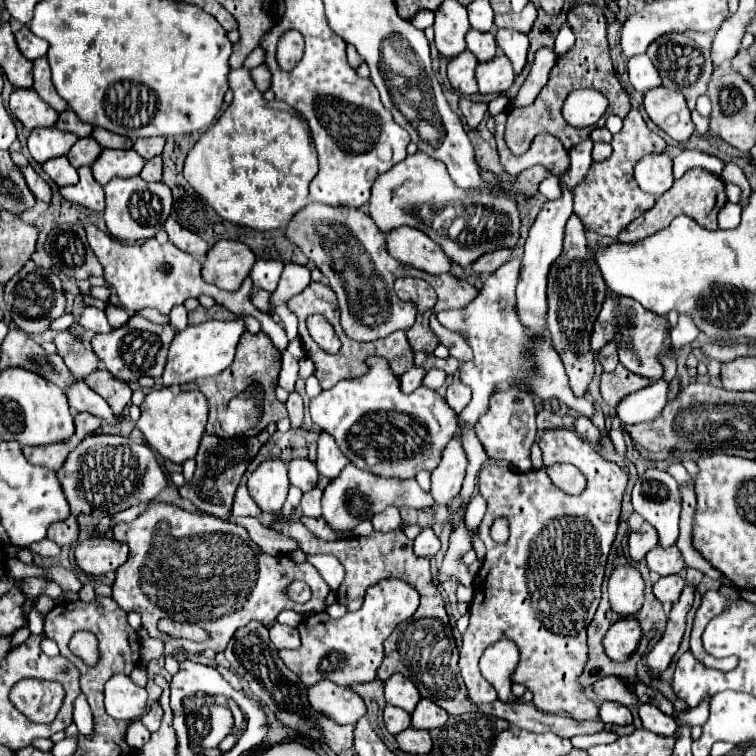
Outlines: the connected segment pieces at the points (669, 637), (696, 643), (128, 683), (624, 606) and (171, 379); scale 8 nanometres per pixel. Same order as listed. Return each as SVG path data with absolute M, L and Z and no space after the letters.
M687 586L681 592L679 602L673 606L673 610L669 614L667 628L665 628L661 640L645 654L647 670L649 670L651 678L655 678L655 680L659 680L663 670L667 670L667 666L671 664L671 658L675 656L675 652L681 644L681 638L685 632L685 616L693 604L693 590L695 590L695 586Z
M707 590L703 594L701 606L695 612L695 622L693 622L693 630L691 630L691 652L693 656L703 662L709 668L717 668L717 670L733 670L737 666L737 658L729 656L723 660L717 660L709 654L703 654L703 646L701 646L701 634L705 630L705 626L709 624L709 620L713 620L717 614L721 614L727 606L727 598L719 592L719 590Z
M115 674L105 684L105 710L117 720L133 720L147 710L147 690L139 688L127 674Z
M619 566L609 578L609 602L619 616L633 616L643 606L643 578L633 566Z
M241 318L231 320L231 322L211 320L205 324L197 324L197 326L187 326L183 332L179 332L175 336L175 340L169 348L167 366L163 372L163 384L165 386L185 384L185 382L193 382L197 378L217 376L223 370L227 370L227 366L231 366L231 362L233 362L235 346L237 346L237 340L243 330L245 330L245 326L243 326Z

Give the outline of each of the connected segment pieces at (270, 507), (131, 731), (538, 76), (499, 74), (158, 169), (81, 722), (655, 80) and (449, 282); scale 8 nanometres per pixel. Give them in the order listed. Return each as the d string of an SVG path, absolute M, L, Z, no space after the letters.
M269 460L261 462L257 470L249 476L247 488L251 498L263 512L277 512L283 508L289 488L287 466L283 460Z
M135 720L135 722L131 722L131 726L127 728L127 742L135 748L135 750L139 750L147 740L149 740L149 736L151 736L151 732L143 726L143 722L139 722L139 720Z
M541 48L535 56L535 62L531 66L531 72L525 80L525 84L521 86L519 94L511 100L511 108L521 108L521 106L529 106L537 94L541 92L541 88L545 86L545 82L549 80L549 72L555 64L555 54L551 48Z
M495 56L489 62L477 64L475 78L479 82L479 94L501 94L511 88L515 72L513 66L509 66L509 58Z
M157 156L157 158L151 158L151 160L145 164L145 168L141 170L139 176L141 176L145 182L157 182L157 180L161 180L161 172L163 172L161 156Z
M81 693L74 701L73 722L77 724L81 734L91 734L93 730L93 718L91 718L91 708L87 704L86 696Z
M647 54L641 56L633 56L627 62L627 74L629 74L629 82L637 92L647 92L651 88L661 86L661 78L659 72L655 70L653 62L647 58Z
M427 274L427 282L437 292L437 310L439 312L465 308L477 296L475 286L471 286L465 280L455 278L451 274L437 274L437 276Z

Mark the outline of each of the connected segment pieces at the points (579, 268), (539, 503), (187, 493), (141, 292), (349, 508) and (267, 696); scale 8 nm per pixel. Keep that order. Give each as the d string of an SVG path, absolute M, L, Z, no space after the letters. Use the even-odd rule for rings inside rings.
M573 214L567 220L563 254L557 258L557 262L551 266L551 272L549 272L547 330L549 330L549 336L553 340L557 354L563 360L565 372L569 376L569 386L577 398L585 396L589 382L595 374L595 352L591 350L589 340L593 332L593 322L599 316L605 296L607 296L607 286L597 266L593 266L593 260L589 258L589 252L587 252L585 228L581 220Z
M567 428L545 430L539 438L539 448L543 452L543 468L529 472L509 472L505 466L485 466L479 476L479 492L487 500L487 512L479 526L481 540L487 548L483 566L475 578L475 598L471 602L469 614L471 622L463 634L463 644L459 650L459 668L463 682L469 690L469 698L475 704L485 704L497 700L495 690L479 672L479 660L487 646L509 638L517 644L521 652L521 666L515 668L511 680L513 684L523 684L533 692L533 704L543 712L567 712L575 720L597 720L599 708L591 702L579 688L579 676L587 662L587 626L591 624L597 604L601 600L601 582L605 574L605 562L615 540L621 498L627 488L627 472L615 462L605 460L591 444L577 436L577 432ZM557 462L569 462L579 466L587 476L587 488L581 496L567 496L549 482L545 472L547 466ZM497 518L509 522L511 536L505 544L491 538L491 526Z
M271 422L267 430L259 432L257 436L251 436L251 438L243 438L243 436L219 438L219 436L205 434L203 440L201 440L199 452L195 456L195 460L197 460L195 476L189 484L179 488L179 494L183 498L191 500L197 506L197 510L201 510L201 512L207 512L207 514L217 516L217 518L229 516L231 506L233 506L233 498L235 498L235 490L241 482L241 476L247 470L247 464L255 458L257 450L273 436L273 432L275 432L275 424Z
M89 224L85 230L87 230L89 246L93 248L95 256L99 258L99 262L105 268L105 282L115 288L115 292L119 296L119 302L125 310L137 312L141 308L155 308L155 310L159 310L161 314L167 316L175 304L183 304L187 298L197 298L201 294L207 294L211 298L215 298L217 304L231 310L233 314L237 314L237 316L251 314L253 318L257 318L259 324L263 322L261 332L265 332L277 348L281 348L281 350L287 348L285 330L279 324L271 324L271 318L261 316L261 310L257 310L253 306L253 302L251 302L251 288L253 288L251 278L247 278L241 284L239 290L229 294L229 292L219 290L213 284L207 284L201 278L201 262L195 256L191 256L183 250L177 250L171 242L159 244L155 238L151 238L151 240L135 242L135 244L125 244L125 242L115 240L107 232L101 232L93 224Z
M347 464L345 470L335 480L329 482L321 498L323 518L339 538L351 538L355 526L361 520L371 518L373 514L385 510L389 504L397 508L429 508L433 506L433 498L425 494L415 480L393 482L385 478L373 478L373 474L365 474L365 470L359 470L353 464Z
M251 622L243 628L239 628L233 638L229 640L225 648L225 658L233 666L233 670L239 674L241 680L247 682L249 690L265 702L265 706L277 716L279 722L285 726L297 730L309 740L321 740L325 742L331 750L337 754L351 750L353 748L353 726L339 726L333 720L325 718L323 714L317 714L309 702L307 702L307 688L301 684L297 674L293 674L279 658L277 658L277 648L269 640L269 630L259 624Z

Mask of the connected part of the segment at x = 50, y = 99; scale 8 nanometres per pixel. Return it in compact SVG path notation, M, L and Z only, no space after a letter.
M37 58L35 60L35 84L33 88L37 90L37 94L57 112L63 112L67 110L67 102L59 98L59 94L55 92L55 86L51 82L51 70L49 70L49 64L47 64L47 58Z

